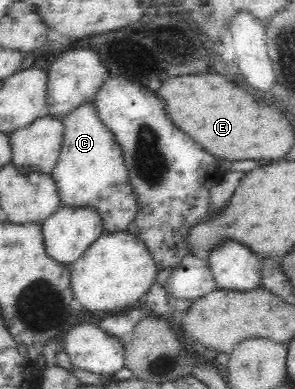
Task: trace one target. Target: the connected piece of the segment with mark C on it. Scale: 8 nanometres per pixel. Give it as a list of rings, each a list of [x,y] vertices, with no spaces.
[[[83,102],[62,119],[64,140],[51,176],[63,207],[93,207],[107,232],[125,231],[140,211],[137,194],[129,183],[123,150],[113,132],[101,122],[94,102]]]

